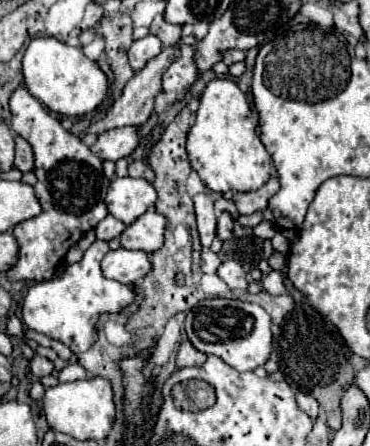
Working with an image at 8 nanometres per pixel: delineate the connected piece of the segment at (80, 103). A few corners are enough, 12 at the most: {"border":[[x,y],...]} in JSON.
{"border":[[35,37],[25,87],[51,111],[83,117],[107,75],[79,47]]}

